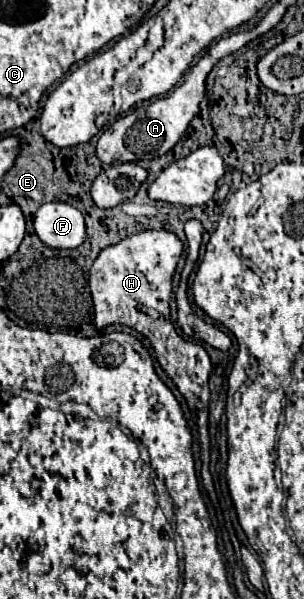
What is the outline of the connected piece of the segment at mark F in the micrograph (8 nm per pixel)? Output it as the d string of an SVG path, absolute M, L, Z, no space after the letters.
M66 202L42 204L34 216L34 230L52 248L78 248L86 238L82 212Z

